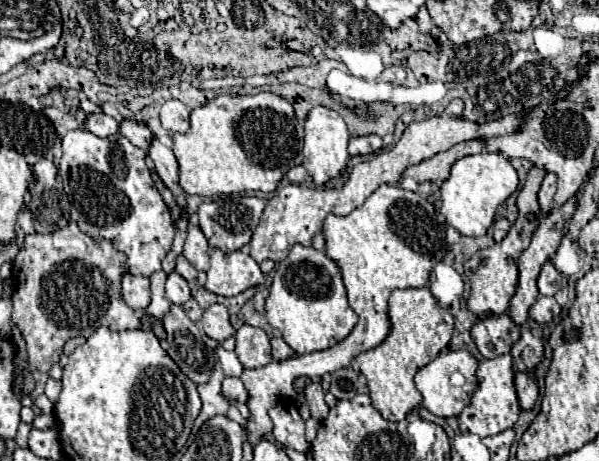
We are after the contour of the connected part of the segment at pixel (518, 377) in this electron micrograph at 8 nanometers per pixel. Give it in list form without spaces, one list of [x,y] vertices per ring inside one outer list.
[[[517,371],[515,373],[515,389],[517,389],[521,409],[531,409],[539,397],[535,377],[529,371]]]

